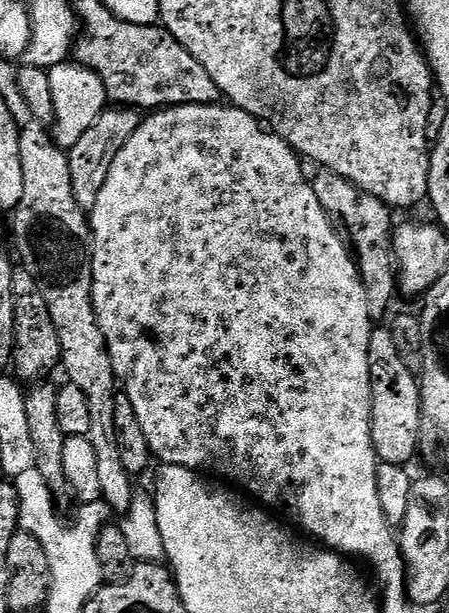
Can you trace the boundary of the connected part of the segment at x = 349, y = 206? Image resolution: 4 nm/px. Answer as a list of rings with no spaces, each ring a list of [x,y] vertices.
[[[321,169],[317,174],[312,174],[311,180],[315,199],[319,199],[331,227],[337,232],[341,242],[349,246],[349,253],[357,264],[363,291],[367,291],[367,307],[371,319],[374,323],[384,322],[381,320],[384,319],[393,296],[398,296],[399,293],[399,275],[395,270],[393,255],[394,214],[378,197],[355,187],[355,183],[343,179],[343,175],[335,175],[335,171]]]

